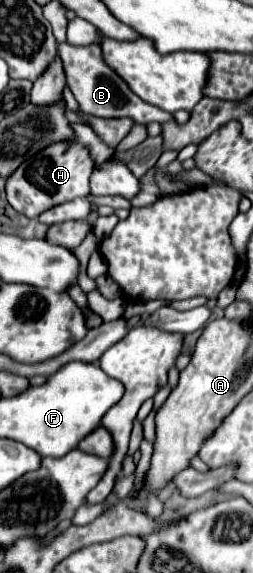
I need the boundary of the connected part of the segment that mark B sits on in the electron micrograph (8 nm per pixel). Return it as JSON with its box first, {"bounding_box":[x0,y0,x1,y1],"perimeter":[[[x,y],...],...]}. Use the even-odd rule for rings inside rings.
{"bounding_box":[58,42,172,124],"perimeter":[[[62,42],[58,46],[58,54],[64,62],[68,88],[74,94],[74,98],[84,114],[96,116],[96,118],[132,118],[134,122],[140,122],[140,124],[148,124],[148,122],[162,124],[166,120],[172,120],[170,112],[162,112],[162,108],[154,108],[152,104],[138,100],[138,96],[134,96],[134,92],[130,92],[130,88],[126,88],[124,80],[114,76],[114,72],[110,72],[110,68],[106,68],[106,64],[102,64],[102,52],[100,52],[98,44],[72,46],[72,44]]]}

